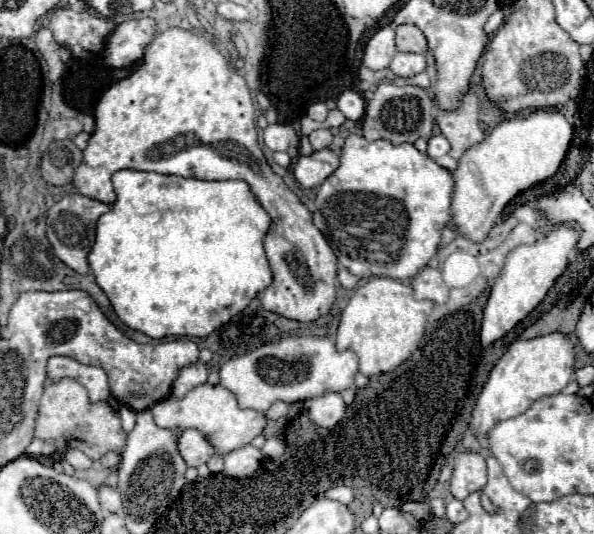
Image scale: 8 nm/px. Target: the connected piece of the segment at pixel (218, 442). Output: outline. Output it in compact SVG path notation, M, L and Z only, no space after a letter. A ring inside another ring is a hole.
M210 383L194 387L182 399L168 395L166 399L154 403L154 407L150 407L150 411L152 411L154 423L158 427L172 429L172 431L186 429L186 427L198 429L206 437L206 441L216 449L218 455L226 455L234 449L242 449L256 435L260 435L266 425L266 419L262 413L258 413L254 409L238 407L238 401L234 399L234 395L230 391L226 391L220 385L210 385Z

